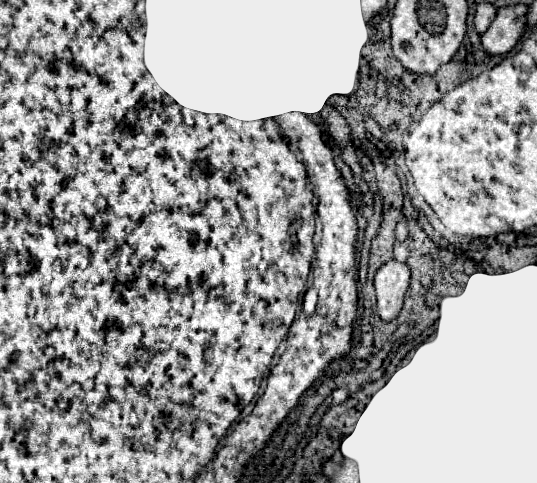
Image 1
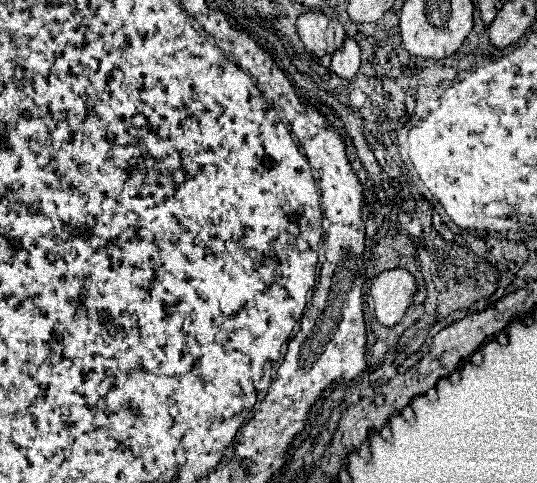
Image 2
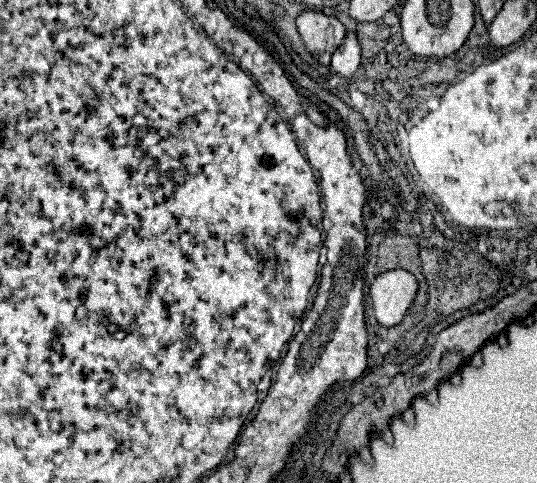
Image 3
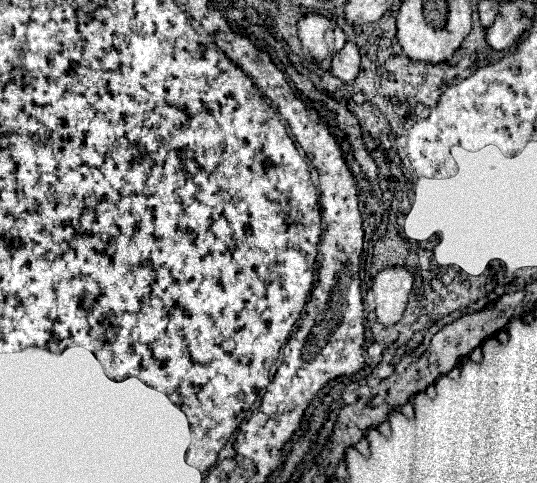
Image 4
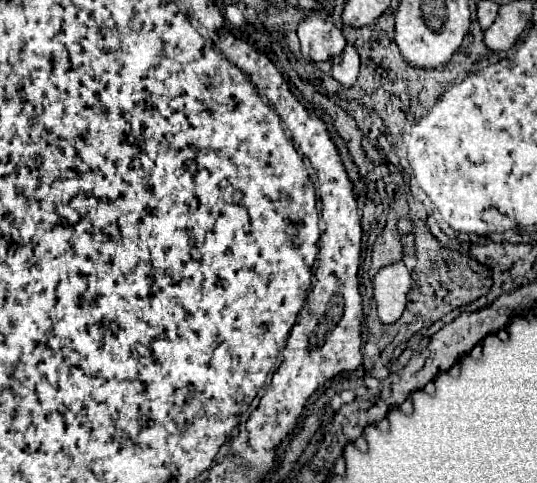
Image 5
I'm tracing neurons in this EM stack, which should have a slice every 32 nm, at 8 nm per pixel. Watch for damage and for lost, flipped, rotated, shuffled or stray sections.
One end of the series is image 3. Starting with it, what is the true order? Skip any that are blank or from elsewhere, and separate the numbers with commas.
3, 2, 4, 5, 1

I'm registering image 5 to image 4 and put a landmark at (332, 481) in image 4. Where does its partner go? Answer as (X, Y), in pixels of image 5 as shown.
(332, 481)

